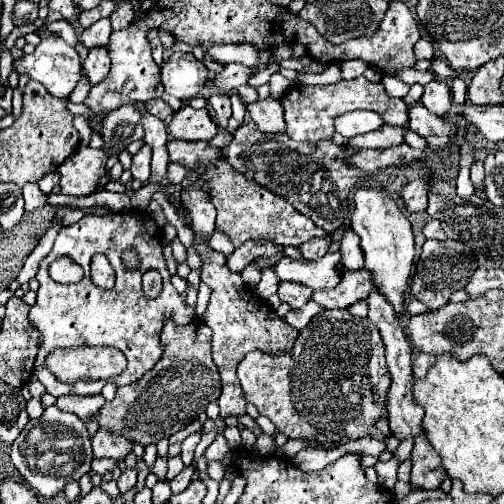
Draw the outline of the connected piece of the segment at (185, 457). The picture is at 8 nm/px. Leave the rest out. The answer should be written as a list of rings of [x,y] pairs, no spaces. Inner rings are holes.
[[[201,432],[191,434],[191,436],[187,436],[187,438],[183,440],[183,444],[181,444],[181,460],[183,460],[185,466],[191,466],[193,452],[195,452],[195,446],[199,444],[199,440],[201,440]]]

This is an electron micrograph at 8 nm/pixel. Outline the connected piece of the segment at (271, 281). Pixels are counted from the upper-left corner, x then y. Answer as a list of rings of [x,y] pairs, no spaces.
[[[267,268],[265,272],[263,272],[263,276],[261,276],[261,282],[257,284],[257,288],[255,288],[255,292],[259,294],[259,298],[269,298],[271,294],[275,294],[275,290],[277,290],[277,284],[279,284],[279,278],[275,276],[275,272],[271,270],[271,268]]]

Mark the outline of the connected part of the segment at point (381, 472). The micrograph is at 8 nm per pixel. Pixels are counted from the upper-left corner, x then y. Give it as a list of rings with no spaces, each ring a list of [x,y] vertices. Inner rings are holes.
[[[395,458],[386,462],[378,461],[375,464],[374,468],[378,474],[378,483],[385,490],[391,490],[398,481],[397,470],[399,465],[400,462]]]

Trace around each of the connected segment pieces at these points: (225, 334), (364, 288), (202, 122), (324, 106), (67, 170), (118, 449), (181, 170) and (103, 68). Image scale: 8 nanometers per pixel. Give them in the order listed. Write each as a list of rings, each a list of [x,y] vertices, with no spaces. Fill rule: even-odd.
[[[199,234],[193,238],[193,248],[201,256],[201,282],[205,282],[213,292],[209,306],[203,314],[203,322],[213,330],[213,360],[219,368],[221,374],[221,396],[217,400],[221,418],[227,416],[245,416],[245,398],[239,386],[237,378],[237,366],[243,360],[243,356],[251,350],[261,350],[261,352],[271,352],[271,354],[285,354],[291,350],[295,338],[299,336],[299,330],[289,326],[283,318],[279,318],[263,300],[255,304],[255,292],[251,288],[245,290],[245,284],[241,280],[239,272],[231,272],[225,266],[225,256],[209,248]]]
[[[361,268],[345,270],[345,274],[341,274],[341,282],[335,288],[315,290],[311,298],[325,308],[347,308],[353,302],[367,298],[371,292],[379,292],[379,288],[371,282],[371,272]]]
[[[189,104],[183,106],[179,112],[173,114],[169,122],[169,134],[175,140],[187,140],[187,142],[207,142],[219,132],[217,124],[209,118],[207,110],[195,110]]]
[[[359,76],[355,80],[341,80],[331,86],[303,86],[297,84],[293,86],[283,98],[281,106],[285,110],[285,122],[287,122],[287,134],[293,140],[303,140],[303,142],[317,142],[323,138],[331,138],[335,132],[333,128],[333,118],[349,112],[349,110],[373,110],[377,112],[385,124],[391,126],[405,126],[407,124],[407,106],[401,98],[391,98],[383,90],[381,84],[369,82],[365,76]]]
[[[81,144],[57,170],[61,174],[61,193],[87,196],[95,192],[99,178],[107,174],[106,161],[107,154],[103,150]]]
[[[99,430],[93,438],[93,456],[95,458],[113,458],[113,460],[125,460],[127,454],[133,452],[131,440],[123,436],[115,436],[107,430]]]
[[[169,164],[169,180],[173,184],[181,184],[187,176],[189,176],[189,168],[185,168],[181,164]]]
[[[91,48],[89,50],[89,56],[83,60],[83,70],[85,70],[87,78],[91,80],[91,84],[97,84],[103,78],[107,78],[109,64],[111,64],[111,58],[107,54],[107,48]]]

